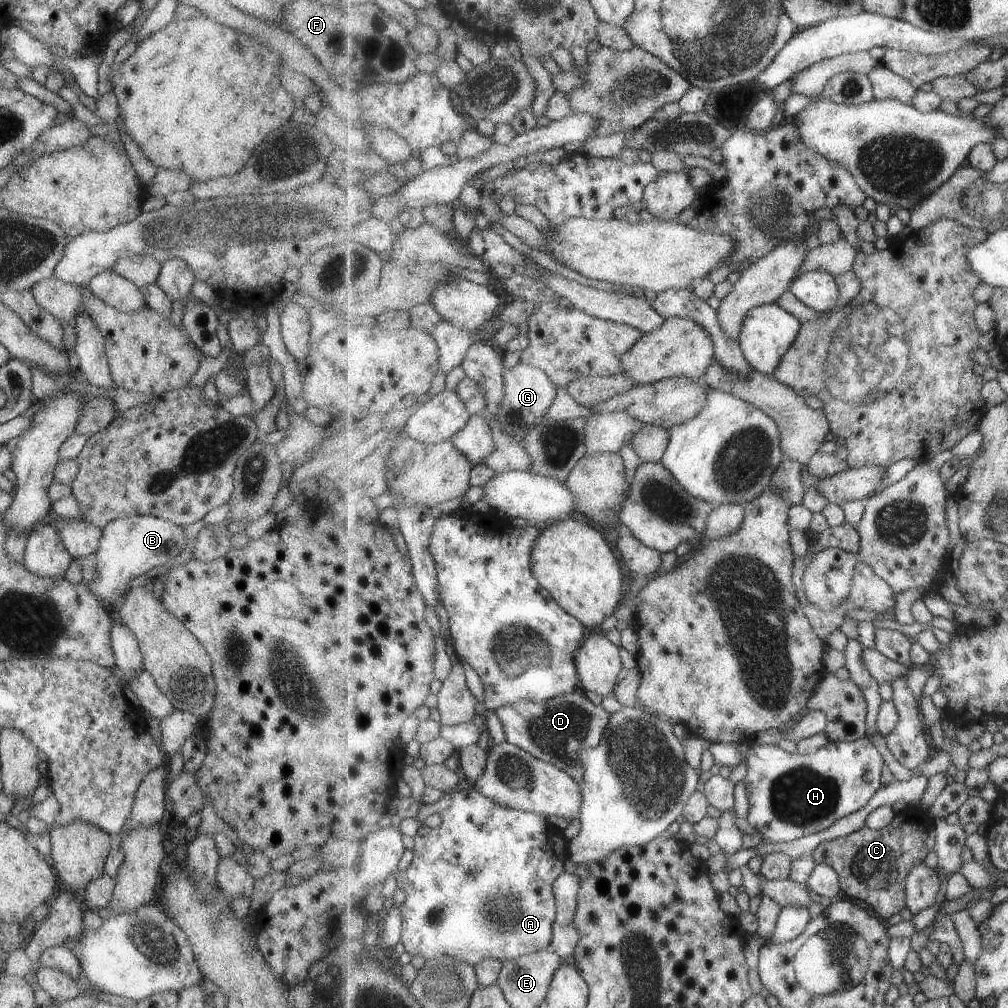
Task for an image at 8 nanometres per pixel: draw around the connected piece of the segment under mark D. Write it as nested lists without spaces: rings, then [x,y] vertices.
[[[582,689],[543,702],[521,700],[517,704],[507,704],[495,714],[502,723],[507,741],[533,754],[535,758],[557,766],[579,784],[585,778],[585,766],[583,760],[579,760],[579,750],[597,746],[611,718],[609,712],[601,706],[595,706]]]

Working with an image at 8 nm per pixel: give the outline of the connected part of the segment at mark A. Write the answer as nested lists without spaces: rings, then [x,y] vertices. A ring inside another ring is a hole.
[[[475,786],[467,789],[459,788],[459,790],[446,793],[435,804],[422,804],[416,817],[419,824],[421,824],[421,828],[413,838],[413,859],[405,871],[397,873],[396,878],[399,899],[398,909],[403,917],[401,942],[411,957],[421,956],[428,962],[451,956],[451,958],[457,958],[461,962],[467,962],[467,964],[475,966],[486,958],[494,958],[505,962],[505,960],[533,954],[538,950],[550,949],[551,940],[553,940],[554,922],[558,915],[558,905],[554,893],[555,880],[565,872],[564,863],[569,860],[570,847],[570,842],[551,824],[551,818],[543,816],[543,814],[500,806],[495,800],[481,794]],[[433,814],[438,814],[442,819],[440,825],[435,828],[424,826],[423,821],[425,818],[429,818]]]

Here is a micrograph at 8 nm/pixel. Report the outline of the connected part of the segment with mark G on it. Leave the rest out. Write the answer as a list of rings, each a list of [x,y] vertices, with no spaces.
[[[523,362],[511,370],[504,368],[502,373],[505,380],[505,398],[501,402],[498,420],[502,424],[502,430],[513,435],[515,440],[522,442],[527,432],[531,430],[531,426],[539,418],[546,416],[550,406],[553,406],[557,398],[557,384],[551,380],[551,376],[545,370],[531,364],[523,364]]]

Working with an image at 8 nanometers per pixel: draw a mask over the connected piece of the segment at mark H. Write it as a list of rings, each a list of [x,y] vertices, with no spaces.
[[[868,737],[851,742],[828,741],[826,745],[810,754],[801,754],[797,751],[789,753],[779,748],[778,744],[761,745],[756,741],[748,746],[744,754],[735,744],[728,742],[714,742],[709,750],[719,767],[735,767],[739,764],[747,767],[748,773],[743,779],[747,784],[750,801],[746,820],[769,843],[791,842],[797,838],[821,832],[833,826],[843,816],[861,810],[883,786],[881,774],[883,774],[885,760]]]

